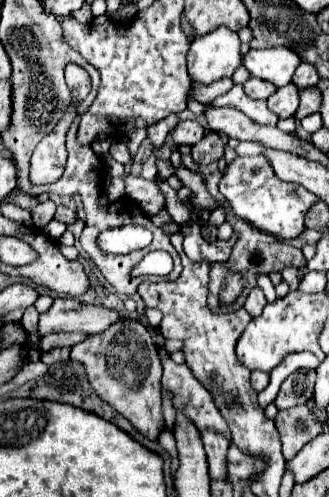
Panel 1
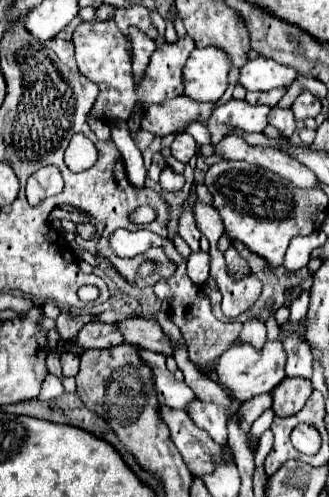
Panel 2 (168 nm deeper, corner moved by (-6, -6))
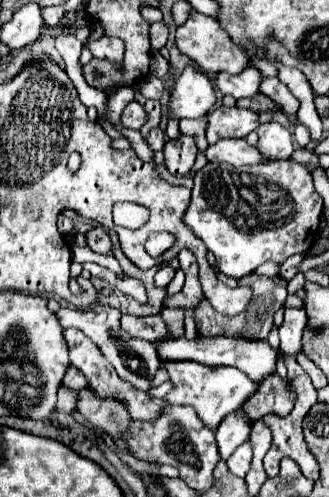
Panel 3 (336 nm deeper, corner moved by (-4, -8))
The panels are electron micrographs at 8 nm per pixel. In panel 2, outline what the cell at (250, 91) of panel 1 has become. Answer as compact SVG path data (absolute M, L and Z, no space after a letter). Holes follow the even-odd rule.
M268 90L268 92L248 92L246 102L250 104L266 104L266 106L276 106L278 100L284 96L286 90Z

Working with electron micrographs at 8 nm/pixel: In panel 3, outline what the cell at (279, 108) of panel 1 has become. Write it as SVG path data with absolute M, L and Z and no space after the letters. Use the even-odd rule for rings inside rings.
M270 120L258 128L258 150L268 160L280 160L292 156L292 134L278 122Z

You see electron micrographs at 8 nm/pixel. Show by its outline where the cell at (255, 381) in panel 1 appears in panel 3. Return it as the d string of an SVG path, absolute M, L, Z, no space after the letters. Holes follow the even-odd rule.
M238 410L238 414L230 414L230 416L226 416L226 420L222 420L222 424L216 430L218 454L222 460L228 460L234 454L234 450L248 440L250 426L252 424L246 420L242 410Z

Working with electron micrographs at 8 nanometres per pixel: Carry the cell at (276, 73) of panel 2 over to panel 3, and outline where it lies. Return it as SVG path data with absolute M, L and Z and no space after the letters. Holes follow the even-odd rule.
M248 66L244 72L240 72L236 76L228 74L228 72L218 72L216 78L214 78L214 86L222 94L230 94L230 96L234 96L238 100L238 98L254 96L258 92L260 80L262 80L260 70Z

